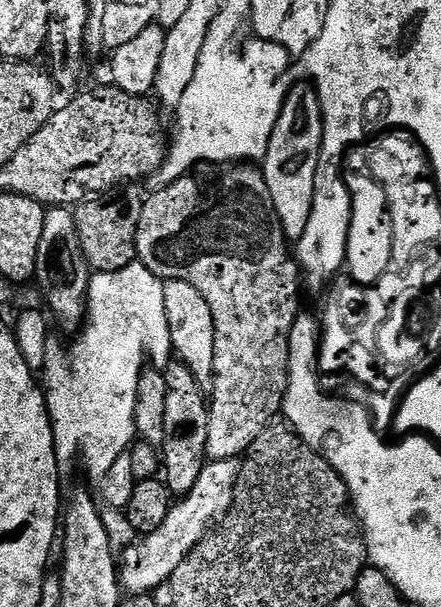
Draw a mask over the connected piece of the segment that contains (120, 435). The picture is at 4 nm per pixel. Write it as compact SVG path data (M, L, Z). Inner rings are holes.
M137 261L119 271L91 274L86 317L78 337L70 363L54 359L45 372L46 408L59 464L66 465L79 455L83 469L98 481L135 442L136 385L147 362L146 350L170 347L163 280Z

